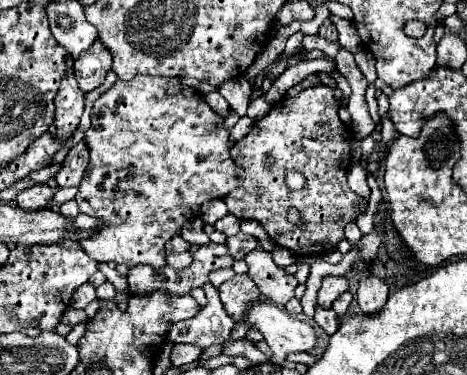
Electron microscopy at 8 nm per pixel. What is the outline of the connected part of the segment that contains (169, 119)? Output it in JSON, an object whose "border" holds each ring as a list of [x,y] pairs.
{"border":[[[139,75],[133,81],[117,79],[93,105],[85,145],[91,159],[75,201],[81,213],[99,219],[97,233],[79,239],[83,251],[95,261],[113,261],[127,267],[143,263],[161,269],[165,265],[165,243],[177,235],[183,223],[199,215],[201,203],[215,197],[223,199],[245,177],[243,169],[229,155],[229,131],[223,127],[223,117],[195,89],[183,85],[179,79],[149,75]]]}

